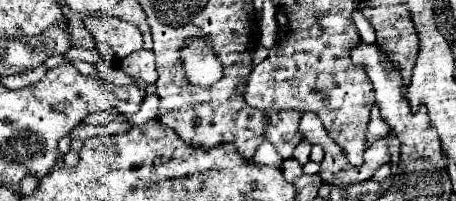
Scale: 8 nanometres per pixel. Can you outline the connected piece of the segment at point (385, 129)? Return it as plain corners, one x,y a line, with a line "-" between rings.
377,103
373,105
373,112
371,112
371,122
369,122
369,128
367,128
367,146
371,146
373,142
385,138
389,134
389,126
383,122
381,114
379,114
379,108

